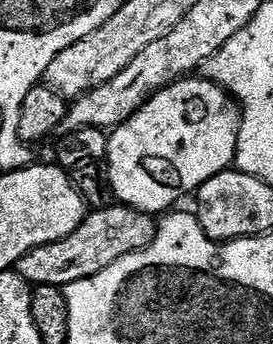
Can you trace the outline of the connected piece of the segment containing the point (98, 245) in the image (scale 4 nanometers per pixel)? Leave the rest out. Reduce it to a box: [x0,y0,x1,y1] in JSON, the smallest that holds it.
[16,205,155,289]

